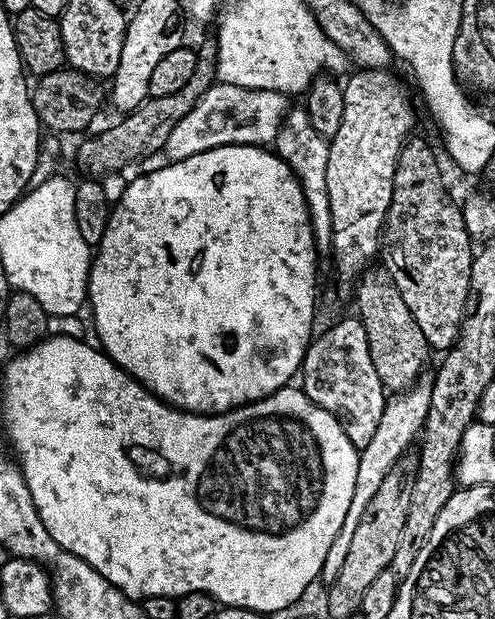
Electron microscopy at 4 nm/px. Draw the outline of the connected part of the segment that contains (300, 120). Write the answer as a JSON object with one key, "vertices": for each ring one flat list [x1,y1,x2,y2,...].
{"vertices":[[290,108,285,114,284,123,277,132,273,149,288,163,300,183,301,190,304,193,304,201,307,203,309,218,311,219,312,238,315,239,318,254,330,254,333,249,333,244,331,243,333,230,331,203,328,198,327,188,329,141,319,135,315,128,311,126,306,108]]}

